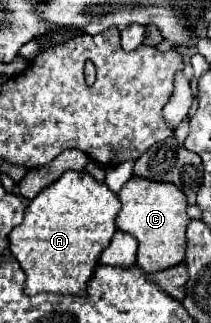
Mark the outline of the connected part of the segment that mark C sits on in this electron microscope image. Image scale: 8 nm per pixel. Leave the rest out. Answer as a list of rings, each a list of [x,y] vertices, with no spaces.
[[[133,176],[117,194],[121,200],[121,210],[117,216],[117,228],[129,232],[137,238],[137,266],[143,272],[159,272],[181,264],[185,258],[187,246],[187,198],[171,182],[151,182],[145,178]]]

